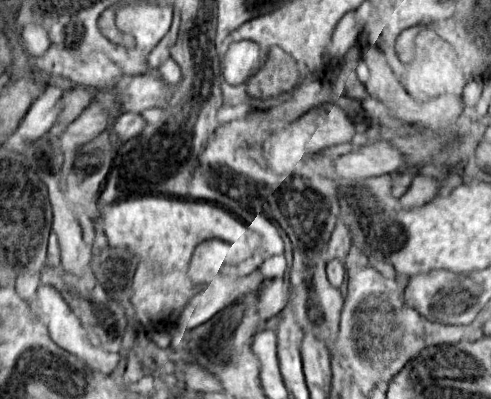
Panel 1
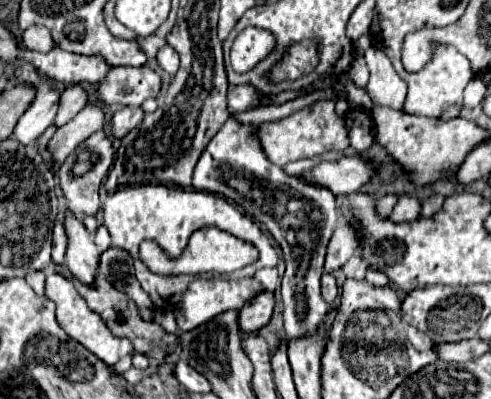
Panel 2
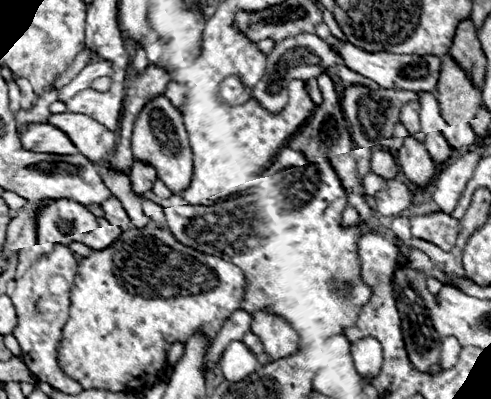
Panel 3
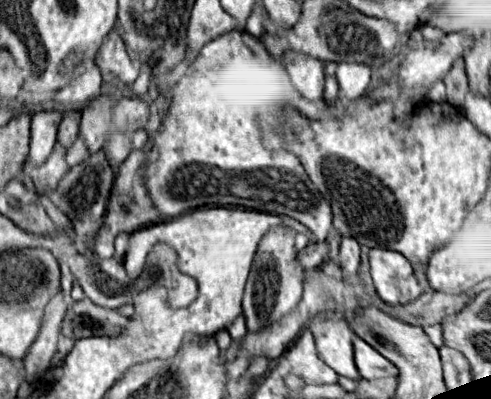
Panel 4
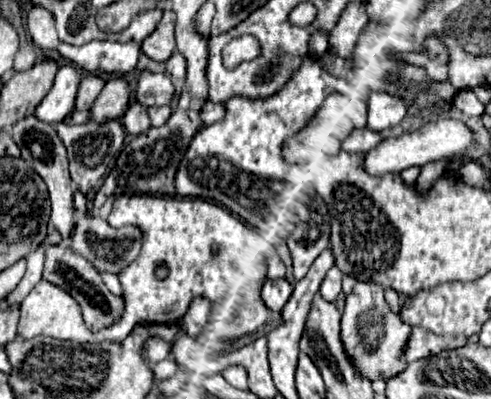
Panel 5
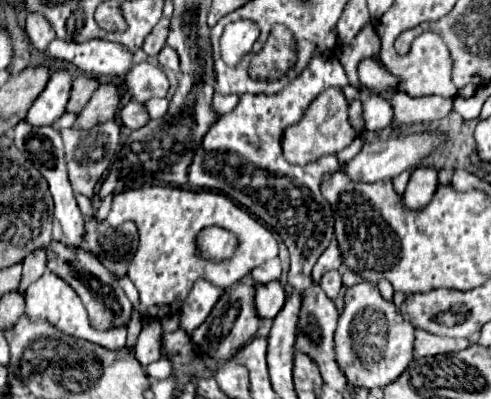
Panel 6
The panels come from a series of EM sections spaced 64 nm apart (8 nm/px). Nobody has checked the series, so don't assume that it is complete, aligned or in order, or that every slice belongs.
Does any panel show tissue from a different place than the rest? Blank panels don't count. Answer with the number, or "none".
none

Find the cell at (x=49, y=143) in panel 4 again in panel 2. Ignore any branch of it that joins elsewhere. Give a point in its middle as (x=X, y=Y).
(x=35, y=121)

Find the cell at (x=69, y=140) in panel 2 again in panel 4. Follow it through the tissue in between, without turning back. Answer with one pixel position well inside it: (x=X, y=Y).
(x=97, y=115)

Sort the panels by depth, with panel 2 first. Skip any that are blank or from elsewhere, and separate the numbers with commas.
2, 1, 6, 5, 3, 4

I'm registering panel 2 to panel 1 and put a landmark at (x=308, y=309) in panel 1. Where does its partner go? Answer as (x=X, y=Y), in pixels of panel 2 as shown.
(x=300, y=320)

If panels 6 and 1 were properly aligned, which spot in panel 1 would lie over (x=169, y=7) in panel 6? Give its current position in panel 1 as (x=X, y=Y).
(x=177, y=22)

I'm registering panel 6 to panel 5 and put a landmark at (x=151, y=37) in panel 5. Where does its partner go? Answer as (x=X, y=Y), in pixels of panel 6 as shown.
(x=148, y=31)

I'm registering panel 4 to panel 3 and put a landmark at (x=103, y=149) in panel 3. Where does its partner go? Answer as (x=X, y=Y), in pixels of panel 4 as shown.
(x=327, y=318)

